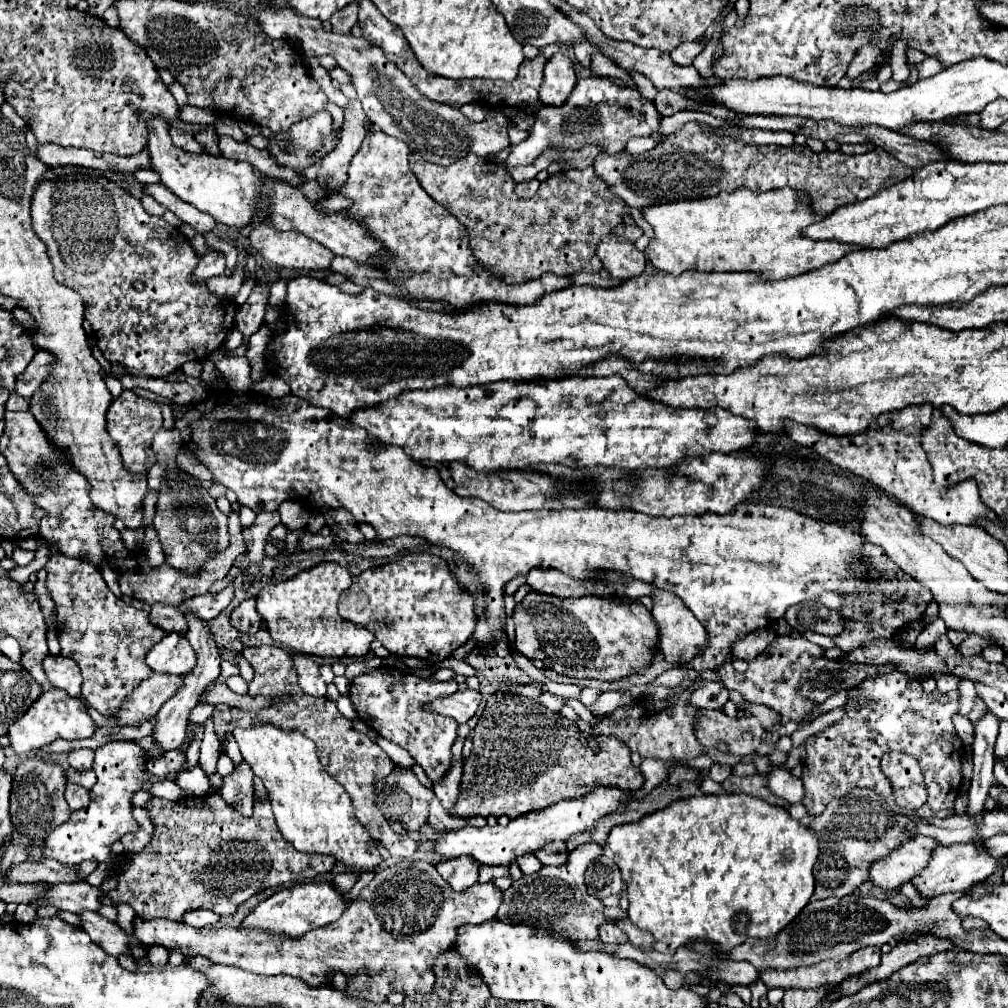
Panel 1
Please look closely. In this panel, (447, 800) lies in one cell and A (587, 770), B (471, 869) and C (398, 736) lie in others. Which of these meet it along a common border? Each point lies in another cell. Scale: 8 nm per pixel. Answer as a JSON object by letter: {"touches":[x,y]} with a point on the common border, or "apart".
{"A":{"touches":[455,802]},"B":"apart","C":{"touches":[452,762]}}

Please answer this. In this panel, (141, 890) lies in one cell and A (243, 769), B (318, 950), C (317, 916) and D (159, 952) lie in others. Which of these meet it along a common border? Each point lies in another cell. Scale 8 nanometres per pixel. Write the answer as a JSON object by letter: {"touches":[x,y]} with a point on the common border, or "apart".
{"A":{"touches":[236,807]},"B":{"touches":[158,917]},"C":{"touches":[301,881]},"D":"apart"}

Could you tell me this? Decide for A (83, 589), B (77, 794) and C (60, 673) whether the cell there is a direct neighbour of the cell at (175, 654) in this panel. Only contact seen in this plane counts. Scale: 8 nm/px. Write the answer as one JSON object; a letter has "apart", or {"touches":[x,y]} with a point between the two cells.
{"A":{"touches":[149,650]},"B":"apart","C":"apart"}

